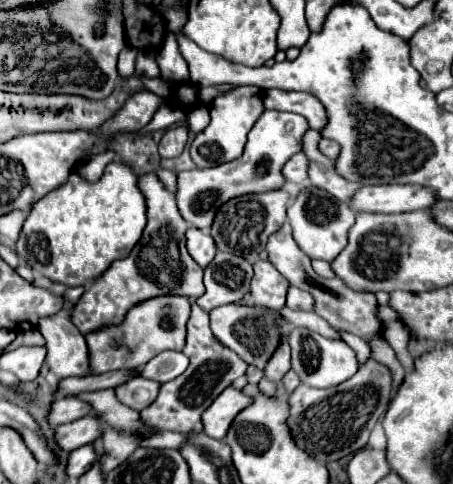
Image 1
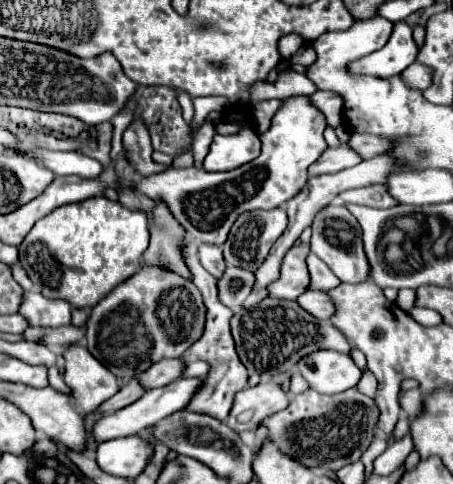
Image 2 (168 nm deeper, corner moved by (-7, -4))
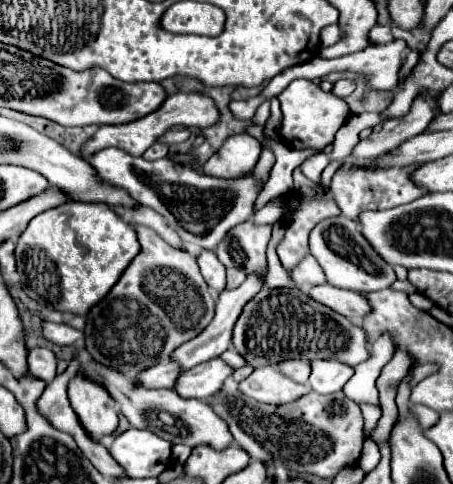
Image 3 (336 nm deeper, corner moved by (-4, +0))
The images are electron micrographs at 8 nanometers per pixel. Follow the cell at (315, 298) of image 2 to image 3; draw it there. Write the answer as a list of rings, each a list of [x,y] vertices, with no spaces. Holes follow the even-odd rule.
[[[322,284],[322,286],[312,286],[308,294],[316,302],[328,306],[330,310],[344,314],[352,322],[360,322],[370,312],[366,298],[352,290],[342,290],[342,288],[334,288],[330,284]]]

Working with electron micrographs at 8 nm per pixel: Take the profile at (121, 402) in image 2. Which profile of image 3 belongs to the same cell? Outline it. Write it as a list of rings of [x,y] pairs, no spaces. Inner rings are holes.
[[[164,362],[148,370],[142,370],[136,376],[136,382],[144,388],[172,388],[180,372],[182,372],[180,366],[176,366],[174,362]]]

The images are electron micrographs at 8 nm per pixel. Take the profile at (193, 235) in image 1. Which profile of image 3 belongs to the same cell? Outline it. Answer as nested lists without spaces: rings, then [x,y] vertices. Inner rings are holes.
[[[202,250],[198,254],[198,266],[200,266],[200,272],[206,280],[206,284],[216,290],[216,292],[222,292],[224,286],[226,286],[226,268],[224,264],[216,258],[214,252],[208,252],[208,250]]]

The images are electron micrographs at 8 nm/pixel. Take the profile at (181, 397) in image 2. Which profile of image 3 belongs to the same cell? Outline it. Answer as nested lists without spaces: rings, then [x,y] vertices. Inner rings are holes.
[[[220,358],[202,362],[186,372],[180,374],[176,380],[176,394],[182,398],[198,398],[198,400],[208,400],[212,394],[216,394],[224,380],[232,374],[232,368],[226,366]]]

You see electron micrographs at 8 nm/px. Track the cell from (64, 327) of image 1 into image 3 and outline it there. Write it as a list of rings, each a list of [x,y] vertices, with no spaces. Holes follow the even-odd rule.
[[[76,374],[68,384],[68,398],[92,438],[100,440],[102,436],[112,434],[118,426],[116,400],[110,398],[108,390],[104,390],[100,382],[92,382],[92,378],[84,378],[84,374]]]

